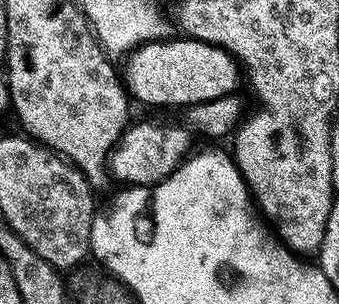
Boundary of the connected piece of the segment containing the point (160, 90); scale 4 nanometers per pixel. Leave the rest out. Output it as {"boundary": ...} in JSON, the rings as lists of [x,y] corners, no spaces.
{"boundary":[[[169,37],[158,39],[154,43],[143,43],[127,56],[124,71],[122,67],[122,82],[131,98],[140,103],[149,103],[152,107],[178,107],[185,109],[200,102],[214,101],[223,95],[233,94],[235,88],[242,83],[242,68],[226,49],[218,45],[210,45],[201,39],[187,37]]]}

